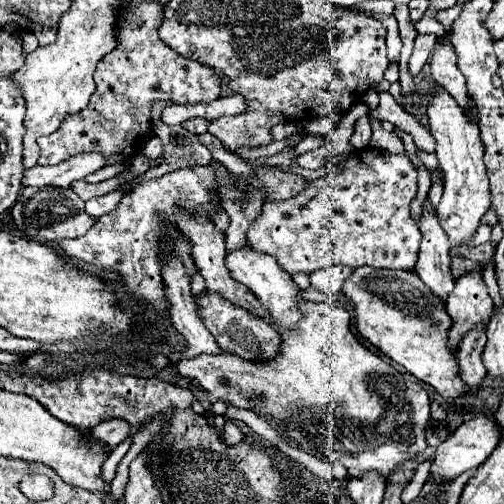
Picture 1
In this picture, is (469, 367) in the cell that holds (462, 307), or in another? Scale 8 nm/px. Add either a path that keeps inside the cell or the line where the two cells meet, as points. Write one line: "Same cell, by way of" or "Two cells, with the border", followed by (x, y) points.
Two cells, with the border (455, 352), (458, 352), (459, 346), (462, 344), (463, 338), (466, 337), (466, 335), (472, 329), (474, 329), (476, 325), (482, 324), (487, 326)

